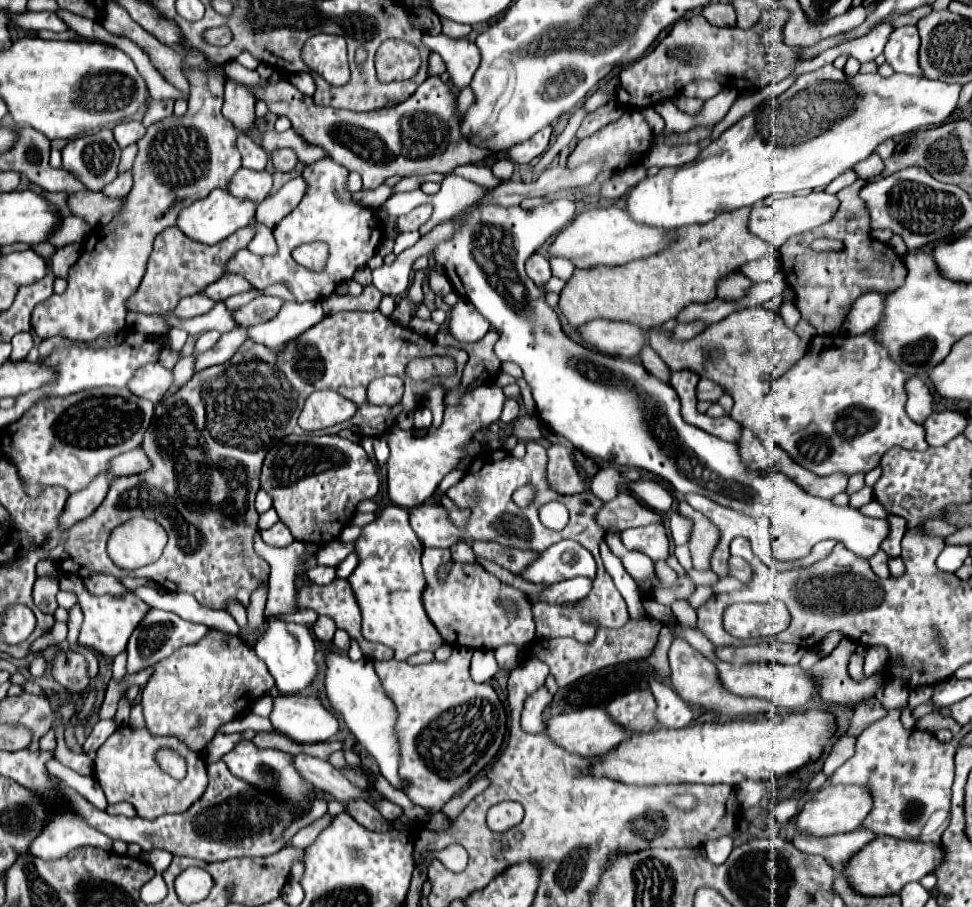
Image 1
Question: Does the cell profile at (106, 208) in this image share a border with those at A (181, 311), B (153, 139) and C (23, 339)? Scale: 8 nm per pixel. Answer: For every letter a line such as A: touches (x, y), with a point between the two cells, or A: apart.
A: apart
B: touches (112, 218)
C: apart

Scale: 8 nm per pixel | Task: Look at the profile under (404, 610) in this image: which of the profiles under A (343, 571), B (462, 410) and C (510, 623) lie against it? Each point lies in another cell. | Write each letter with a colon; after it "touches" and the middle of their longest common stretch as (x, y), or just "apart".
A: touches (356, 564)
B: touches (401, 506)
C: touches (423, 601)

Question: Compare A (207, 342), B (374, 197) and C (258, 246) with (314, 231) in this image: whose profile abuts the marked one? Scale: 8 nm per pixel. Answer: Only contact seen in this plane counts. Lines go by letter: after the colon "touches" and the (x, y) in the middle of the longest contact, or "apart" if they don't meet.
A: apart
B: touches (360, 205)
C: touches (266, 255)

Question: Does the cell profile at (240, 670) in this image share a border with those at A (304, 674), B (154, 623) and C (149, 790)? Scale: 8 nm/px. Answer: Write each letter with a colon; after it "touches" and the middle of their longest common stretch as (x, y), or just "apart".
A: touches (265, 665)
B: touches (181, 647)
C: touches (176, 737)

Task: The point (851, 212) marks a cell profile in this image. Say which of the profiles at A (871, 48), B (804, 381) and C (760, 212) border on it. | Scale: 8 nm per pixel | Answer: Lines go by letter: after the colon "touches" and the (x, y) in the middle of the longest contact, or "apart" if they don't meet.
A: apart
B: touches (829, 335)
C: touches (816, 226)

